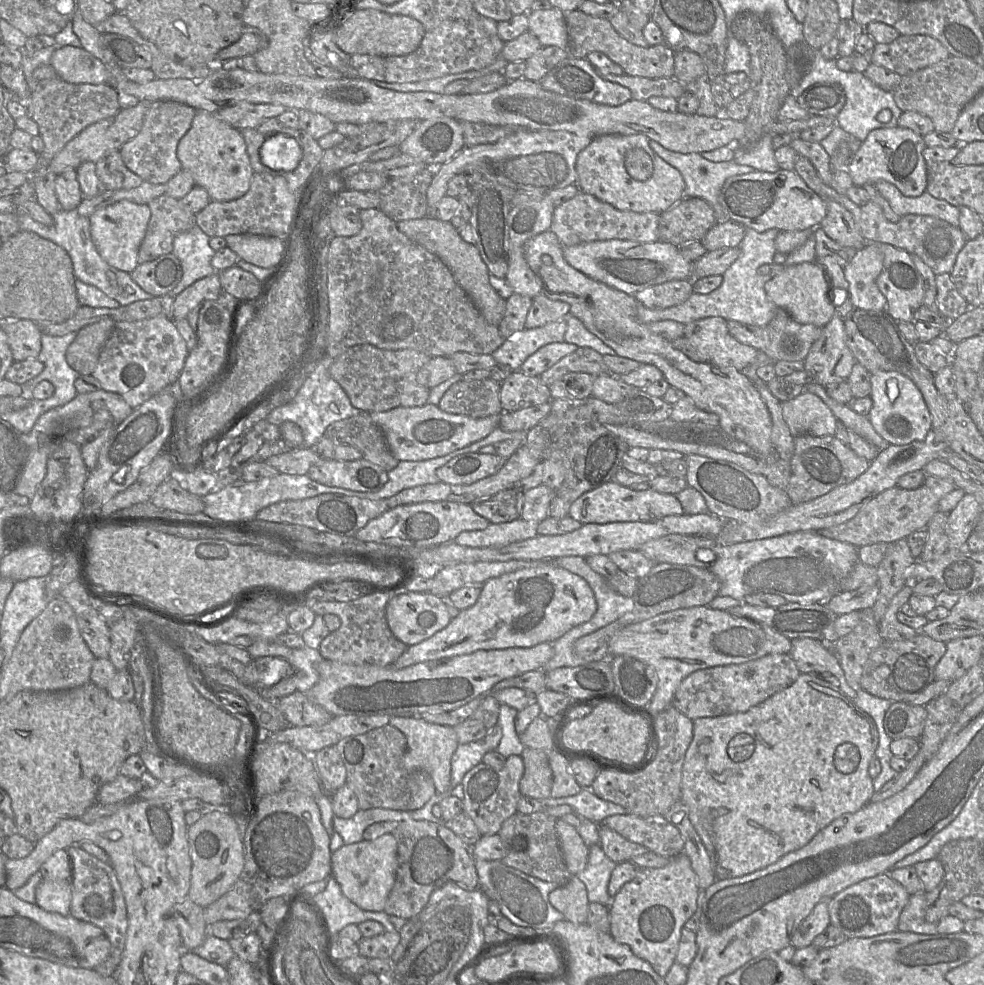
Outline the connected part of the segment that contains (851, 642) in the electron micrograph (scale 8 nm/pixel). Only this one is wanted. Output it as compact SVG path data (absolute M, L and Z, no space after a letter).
M871 608L861 610L860 621L847 635L839 637L834 644L834 654L838 657L847 683L854 690L861 690L860 680L864 666L872 651L882 643L879 622Z

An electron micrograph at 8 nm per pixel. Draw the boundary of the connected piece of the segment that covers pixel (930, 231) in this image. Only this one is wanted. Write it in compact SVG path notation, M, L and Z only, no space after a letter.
M798 155L793 169L805 184L824 200L833 200L845 207L853 217L853 220L867 243L886 243L898 249L917 255L935 275L950 273L955 264L960 250L968 239L957 226L927 215L908 214L902 216L898 222L890 222L880 206L872 201L864 205L857 205L846 195L839 194L831 186L826 185L811 162L804 156Z

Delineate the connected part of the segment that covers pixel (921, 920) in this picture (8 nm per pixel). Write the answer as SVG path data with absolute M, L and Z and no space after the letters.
M924 891L911 895L900 914L898 930L917 934L937 934L937 923L925 920L926 900Z

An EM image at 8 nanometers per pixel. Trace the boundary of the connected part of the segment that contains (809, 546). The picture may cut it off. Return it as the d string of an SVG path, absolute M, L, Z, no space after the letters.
M815 531L719 545L714 554L717 559L708 569L718 577L721 588L708 607L722 611L739 606L751 594L775 594L788 602L800 604L826 604L840 591L841 581L859 561L854 545Z

